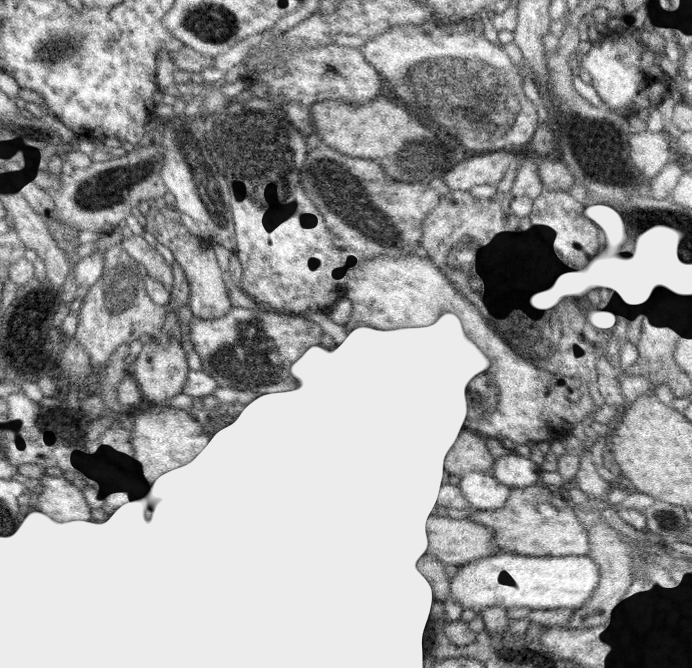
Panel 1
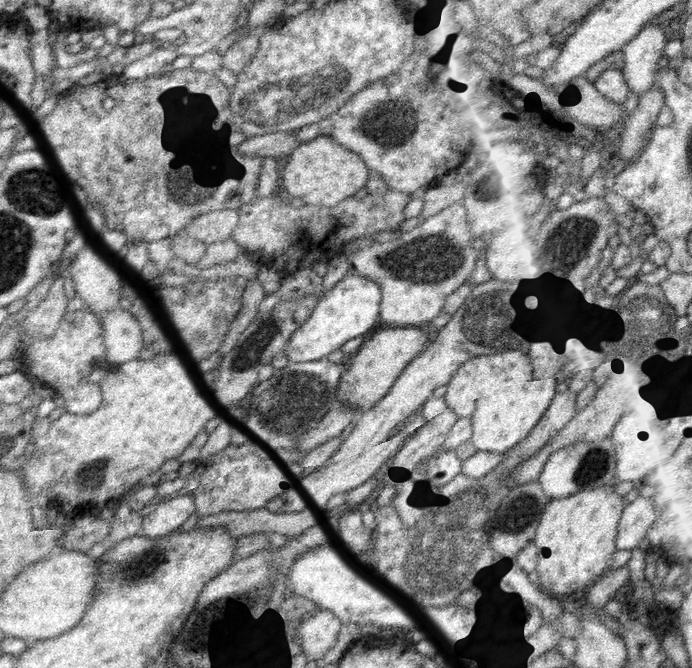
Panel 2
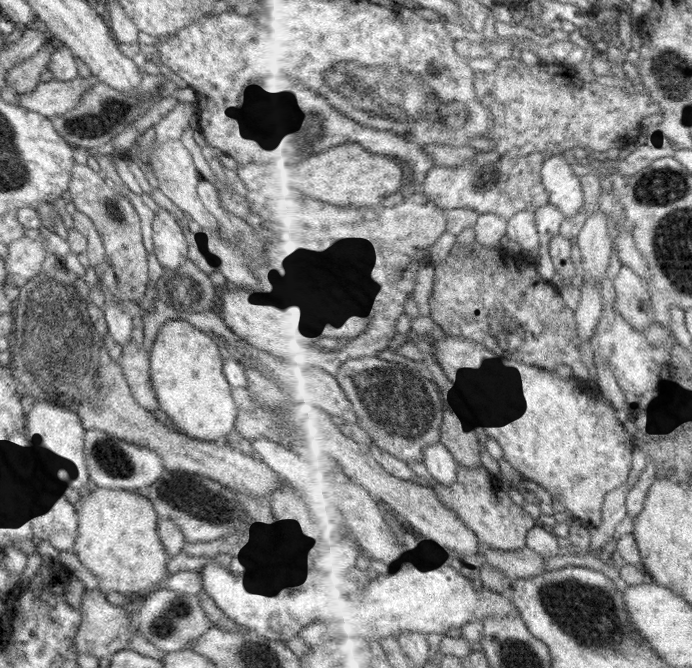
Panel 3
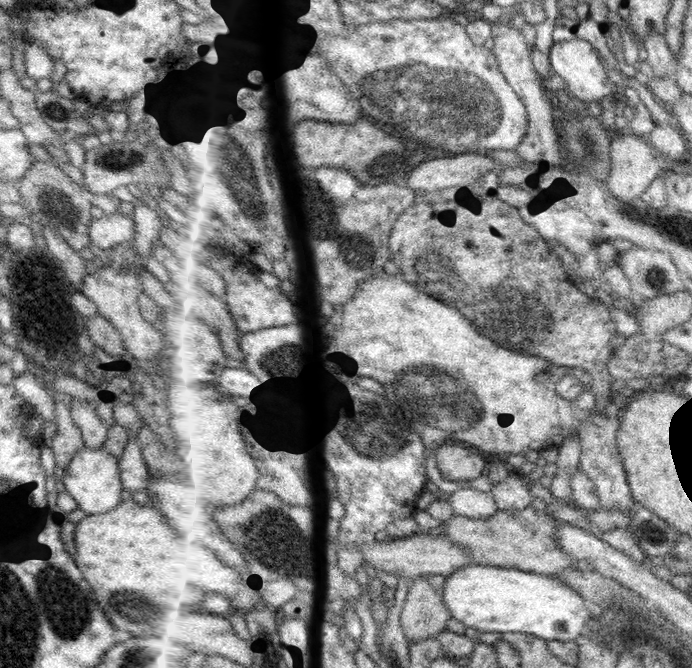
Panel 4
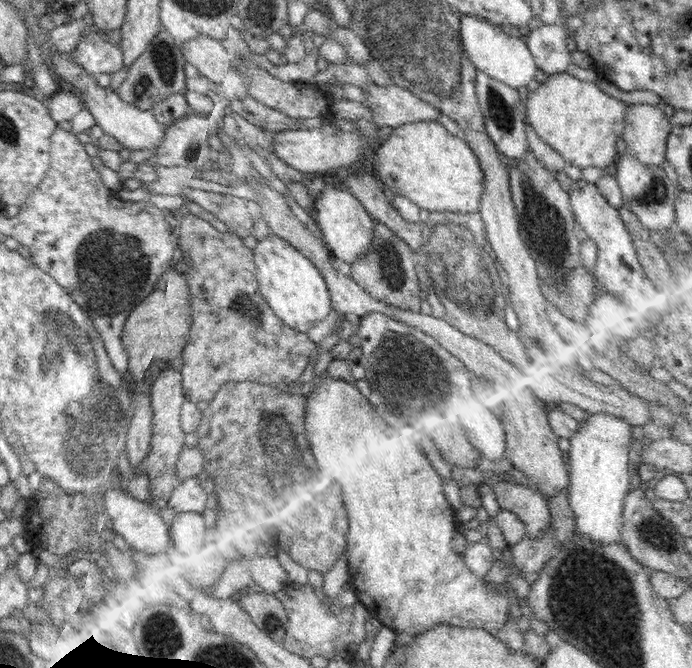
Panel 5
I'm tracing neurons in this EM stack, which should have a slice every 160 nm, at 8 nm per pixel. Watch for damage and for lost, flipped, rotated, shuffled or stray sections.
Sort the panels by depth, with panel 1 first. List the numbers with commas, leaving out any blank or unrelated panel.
1, 4, 5, 3, 2

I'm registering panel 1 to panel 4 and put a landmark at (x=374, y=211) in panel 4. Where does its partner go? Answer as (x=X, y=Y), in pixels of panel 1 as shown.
(x=402, y=207)

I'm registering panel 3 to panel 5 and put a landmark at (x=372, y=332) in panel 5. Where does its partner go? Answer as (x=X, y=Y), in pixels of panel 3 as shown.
(x=362, y=368)

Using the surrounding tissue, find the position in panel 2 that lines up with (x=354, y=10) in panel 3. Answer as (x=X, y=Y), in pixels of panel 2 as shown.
(x=319, y=6)

